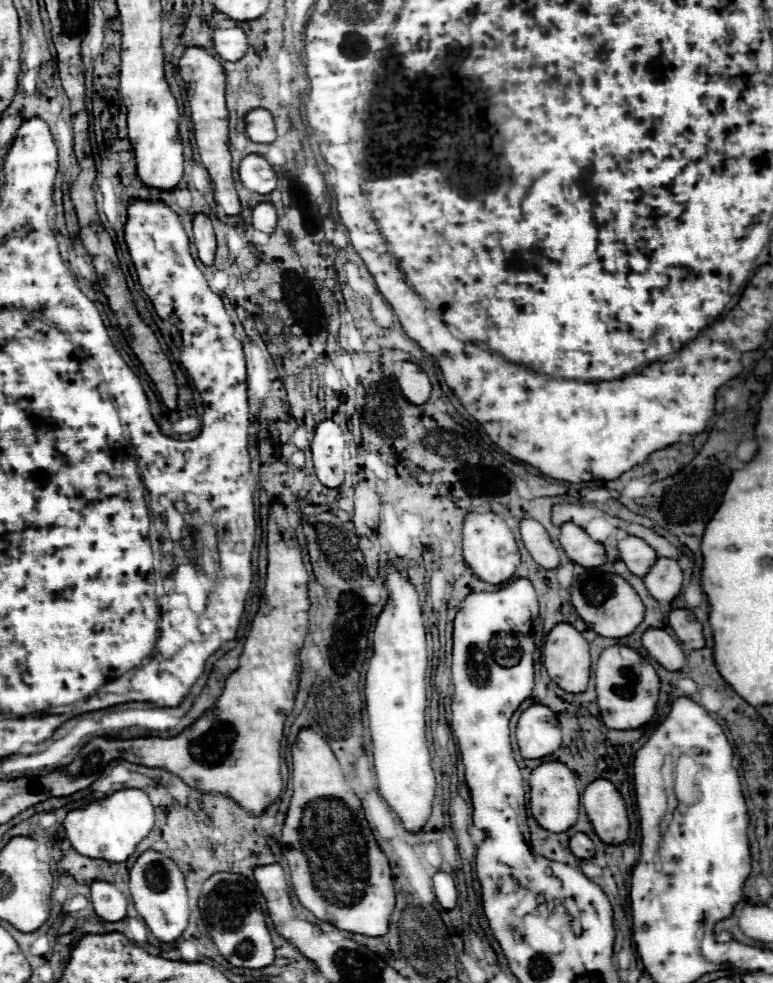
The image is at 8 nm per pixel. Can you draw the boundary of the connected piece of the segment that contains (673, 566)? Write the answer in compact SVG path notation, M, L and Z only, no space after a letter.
M658 558L652 570L642 578L648 592L658 602L672 602L682 586L682 570L672 558Z

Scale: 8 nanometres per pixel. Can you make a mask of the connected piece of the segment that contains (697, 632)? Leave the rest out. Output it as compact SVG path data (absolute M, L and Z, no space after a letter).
M684 608L672 610L668 616L668 624L686 648L702 648L704 646L702 624L694 618L694 614L690 610L684 610Z

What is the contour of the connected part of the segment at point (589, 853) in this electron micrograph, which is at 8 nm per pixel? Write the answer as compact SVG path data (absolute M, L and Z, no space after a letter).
M578 832L578 834L574 834L574 836L570 838L568 848L570 848L570 852L572 852L578 860L590 860L590 858L594 856L594 844L592 844L592 840L590 840L586 834L582 834L582 832Z

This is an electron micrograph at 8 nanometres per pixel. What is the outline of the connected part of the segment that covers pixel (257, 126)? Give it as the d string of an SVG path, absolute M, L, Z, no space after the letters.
M256 108L250 110L244 118L246 122L246 134L252 142L260 142L260 144L268 144L276 140L276 128L274 128L274 120L272 114L264 108Z

